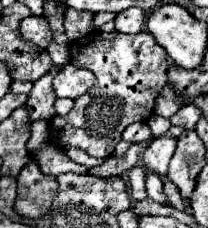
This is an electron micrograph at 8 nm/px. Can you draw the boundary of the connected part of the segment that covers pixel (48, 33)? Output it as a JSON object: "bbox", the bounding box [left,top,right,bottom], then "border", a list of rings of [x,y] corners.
{"bbox":[20,16,52,48],"border":[[[28,16],[24,22],[20,22],[20,32],[24,40],[36,42],[40,48],[48,48],[52,44],[52,30],[48,26],[48,20],[44,16]]]}

